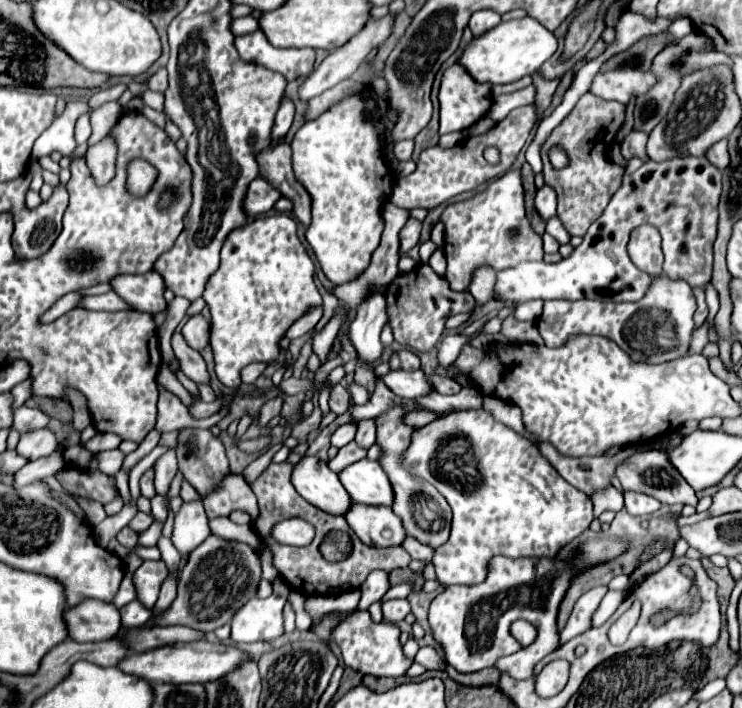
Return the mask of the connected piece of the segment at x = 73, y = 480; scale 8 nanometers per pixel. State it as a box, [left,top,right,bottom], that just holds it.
[58,467,116,505]

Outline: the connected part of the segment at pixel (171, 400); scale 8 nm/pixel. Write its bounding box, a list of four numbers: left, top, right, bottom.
[156,387,229,433]

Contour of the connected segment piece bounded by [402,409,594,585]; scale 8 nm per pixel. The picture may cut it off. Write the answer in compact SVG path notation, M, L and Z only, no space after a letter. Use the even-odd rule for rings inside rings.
M466 409L438 419L414 433L414 443L406 451L404 467L434 487L446 497L452 507L452 531L450 539L434 551L432 565L436 567L438 581L444 585L476 585L488 575L488 563L492 557L556 557L562 547L580 537L594 521L592 501L586 493L572 487L522 435L502 425L484 409Z

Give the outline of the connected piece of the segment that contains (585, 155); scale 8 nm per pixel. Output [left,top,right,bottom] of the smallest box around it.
[542,93,624,237]

